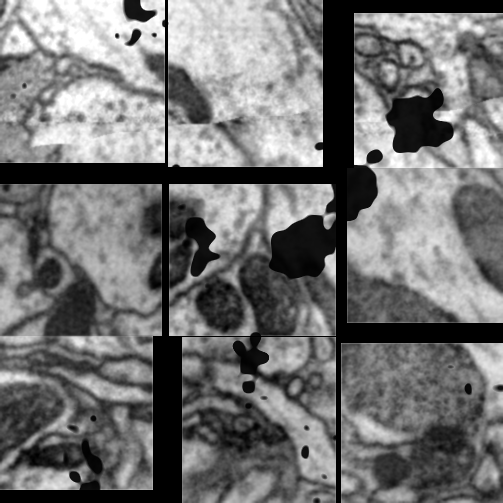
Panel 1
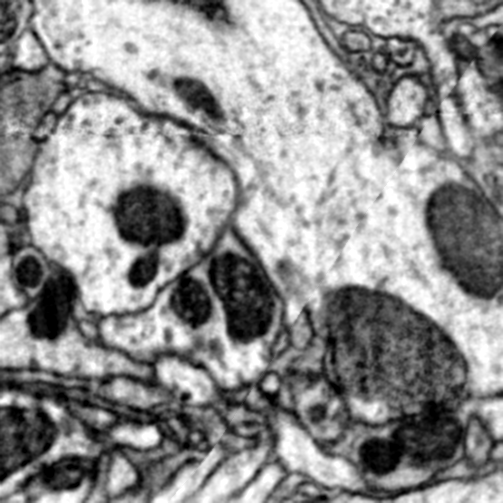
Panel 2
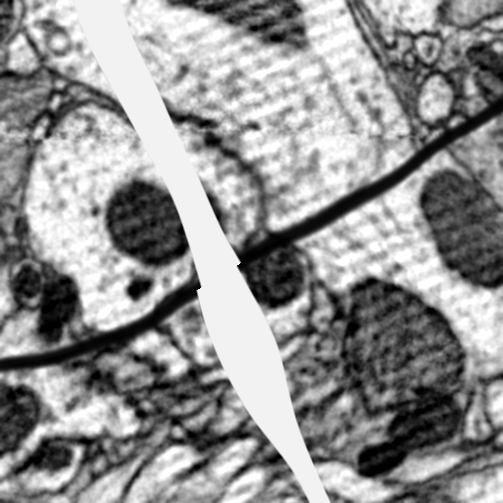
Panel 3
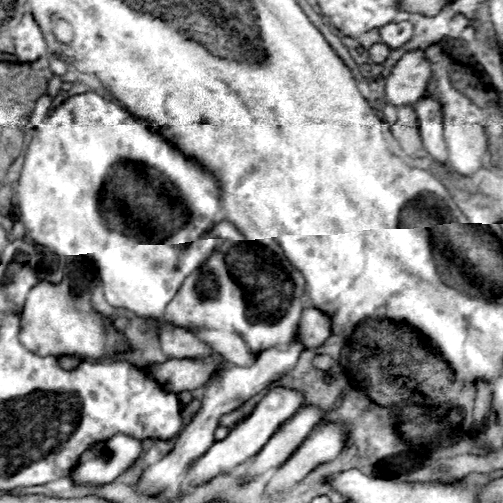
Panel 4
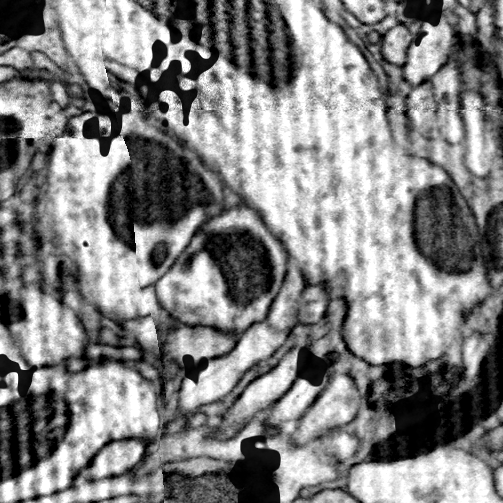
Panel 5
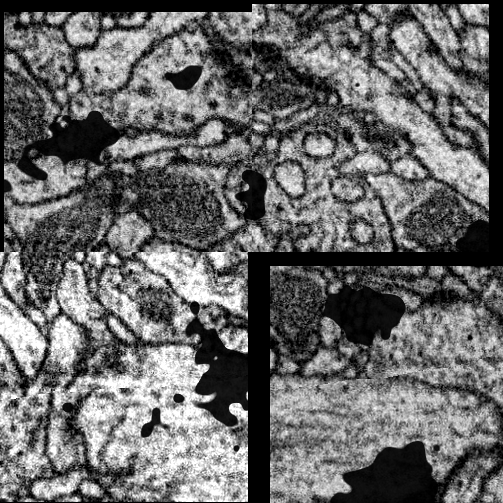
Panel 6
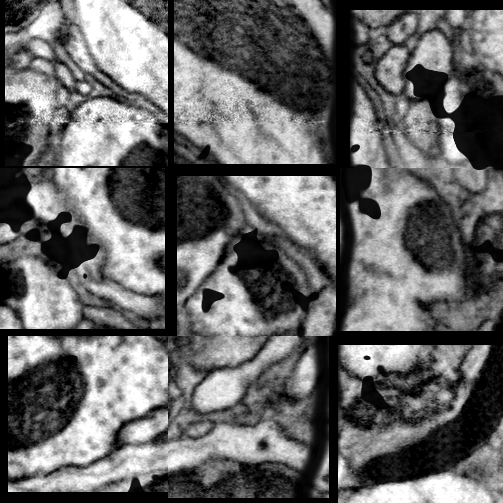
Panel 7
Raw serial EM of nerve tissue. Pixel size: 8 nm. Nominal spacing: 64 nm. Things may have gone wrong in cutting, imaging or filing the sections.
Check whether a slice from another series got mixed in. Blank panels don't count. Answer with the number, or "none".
6

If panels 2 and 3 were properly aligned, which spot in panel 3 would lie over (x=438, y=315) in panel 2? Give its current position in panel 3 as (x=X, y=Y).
(x=445, y=305)

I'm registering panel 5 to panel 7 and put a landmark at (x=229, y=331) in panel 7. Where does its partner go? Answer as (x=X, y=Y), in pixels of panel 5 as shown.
(x=201, y=307)

